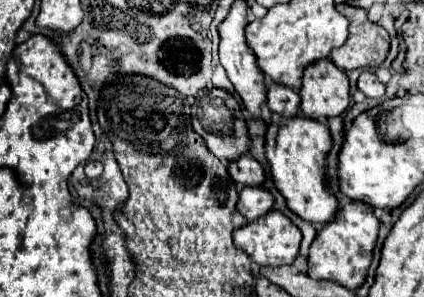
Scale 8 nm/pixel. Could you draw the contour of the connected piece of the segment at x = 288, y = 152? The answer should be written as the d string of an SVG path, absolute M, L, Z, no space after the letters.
M280 84L268 86L268 108L274 114L280 114L274 118L274 124L270 124L266 132L266 158L272 168L276 188L286 198L288 208L302 220L312 224L332 222L332 216L336 216L338 210L338 200L332 198L332 194L326 190L324 178L326 156L332 148L332 136L328 126L312 122L308 118L298 118L300 112L298 92Z

